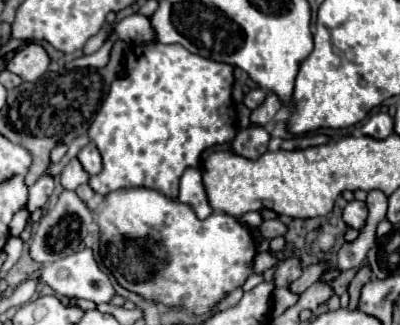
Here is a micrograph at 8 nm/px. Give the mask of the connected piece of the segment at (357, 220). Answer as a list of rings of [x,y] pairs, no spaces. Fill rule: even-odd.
[[[351,201],[347,203],[347,207],[343,209],[343,221],[351,227],[351,229],[361,229],[365,225],[367,219],[367,207],[363,201]]]

